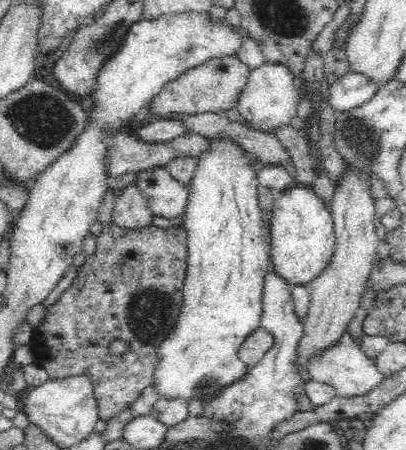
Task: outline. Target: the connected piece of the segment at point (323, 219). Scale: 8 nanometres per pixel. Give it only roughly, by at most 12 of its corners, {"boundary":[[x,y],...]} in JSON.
{"boundary":[[309,184],[278,193],[275,271],[306,285],[330,263],[334,220]]}

